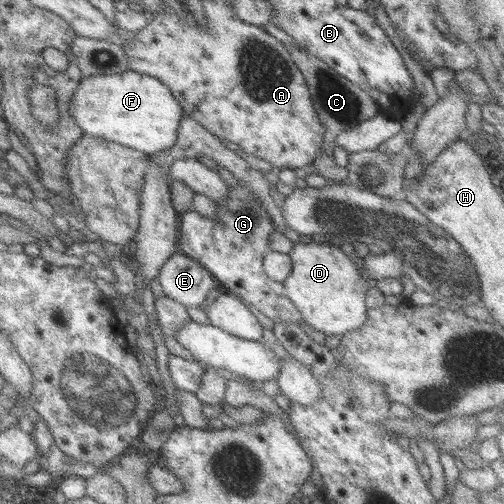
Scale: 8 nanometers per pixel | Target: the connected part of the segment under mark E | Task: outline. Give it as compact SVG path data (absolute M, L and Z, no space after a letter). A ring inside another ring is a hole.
M173 254L158 270L156 278L164 296L185 309L201 307L207 292L218 287L203 266L181 254Z

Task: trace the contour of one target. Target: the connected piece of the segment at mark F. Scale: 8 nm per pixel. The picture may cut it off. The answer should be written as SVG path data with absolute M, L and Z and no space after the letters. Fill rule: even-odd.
M129 69L119 74L82 78L68 102L68 111L83 135L116 142L148 156L173 146L183 115L164 84Z

